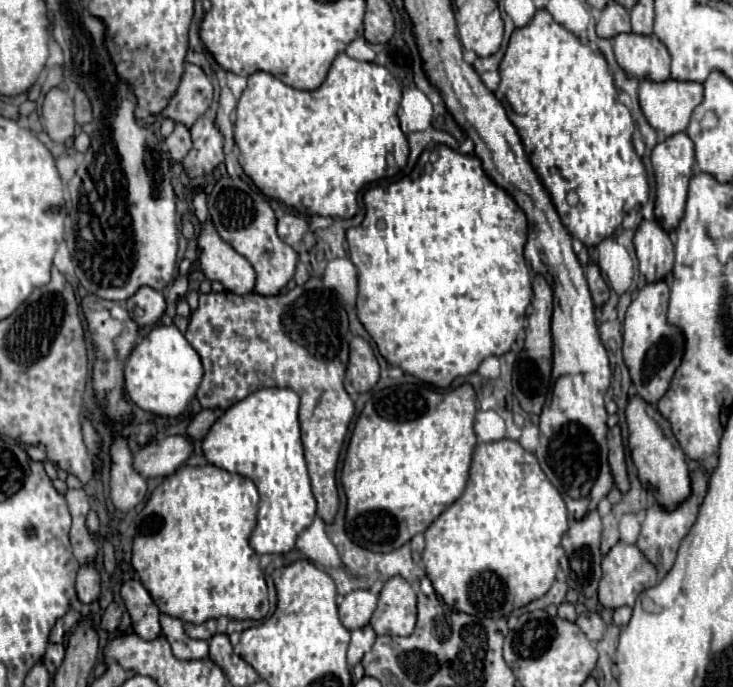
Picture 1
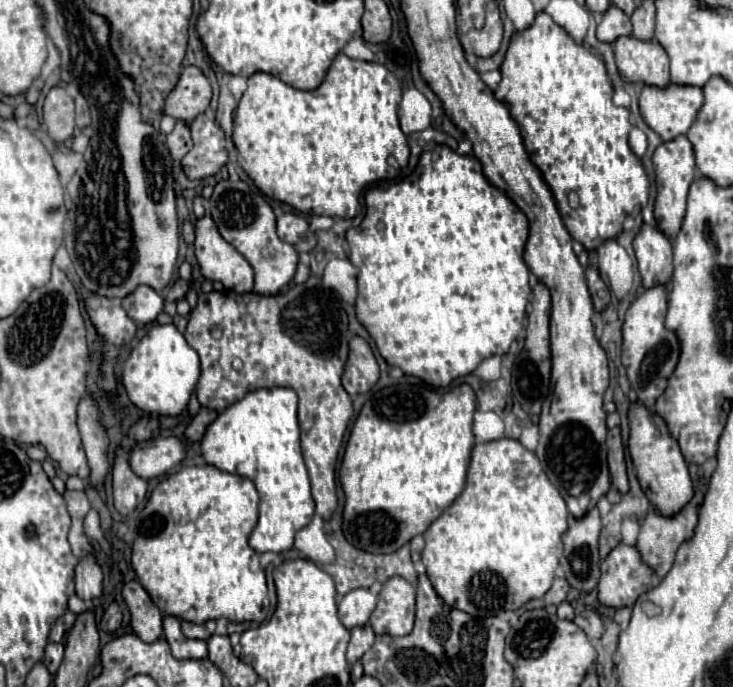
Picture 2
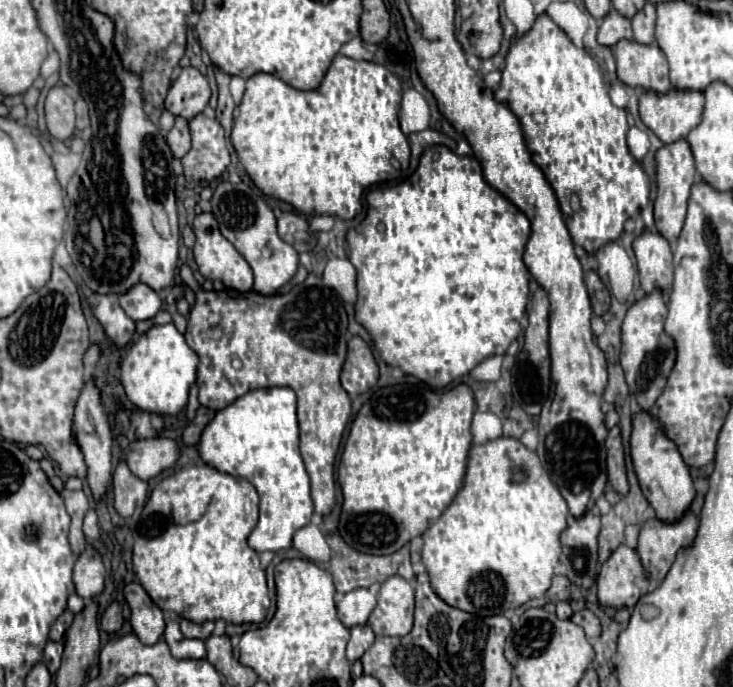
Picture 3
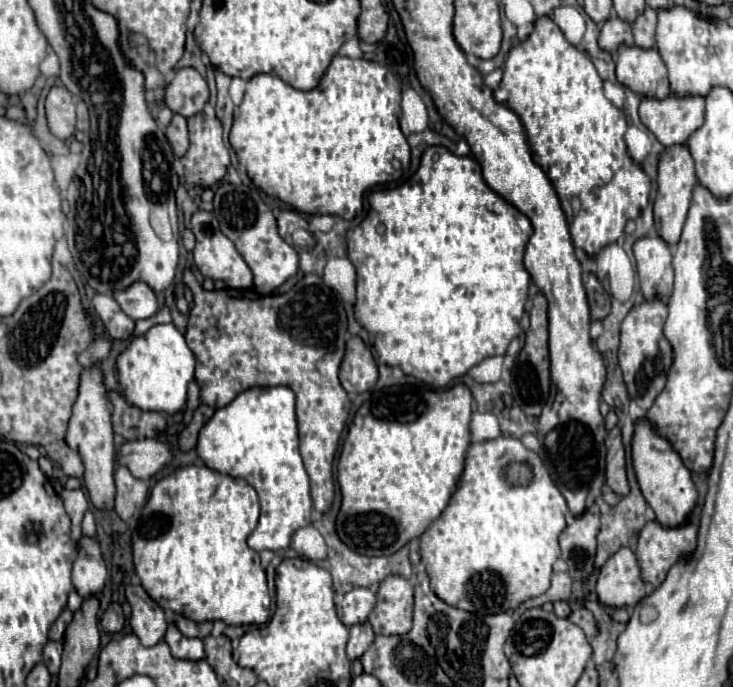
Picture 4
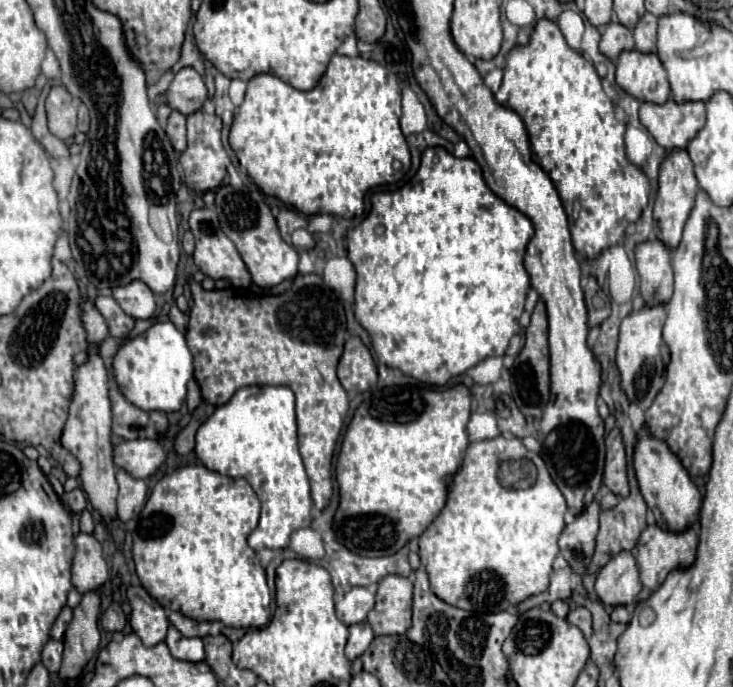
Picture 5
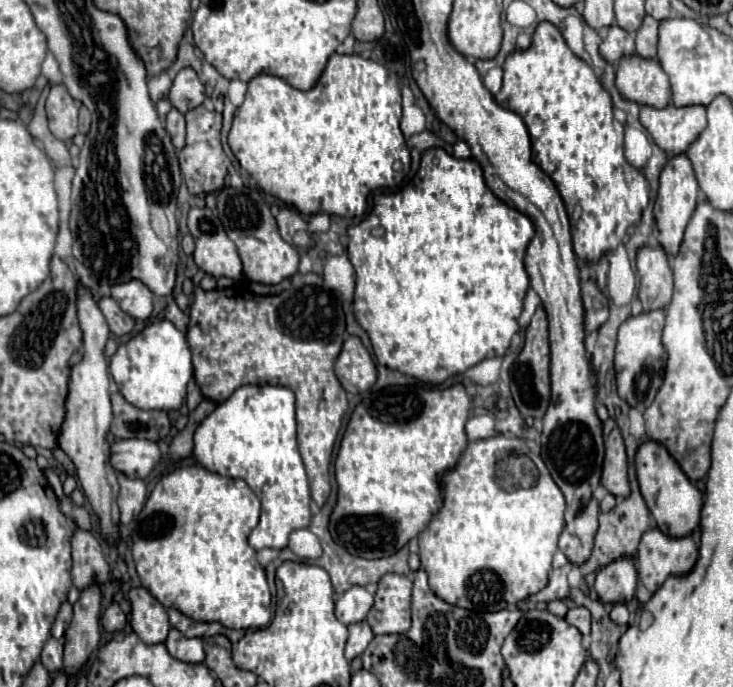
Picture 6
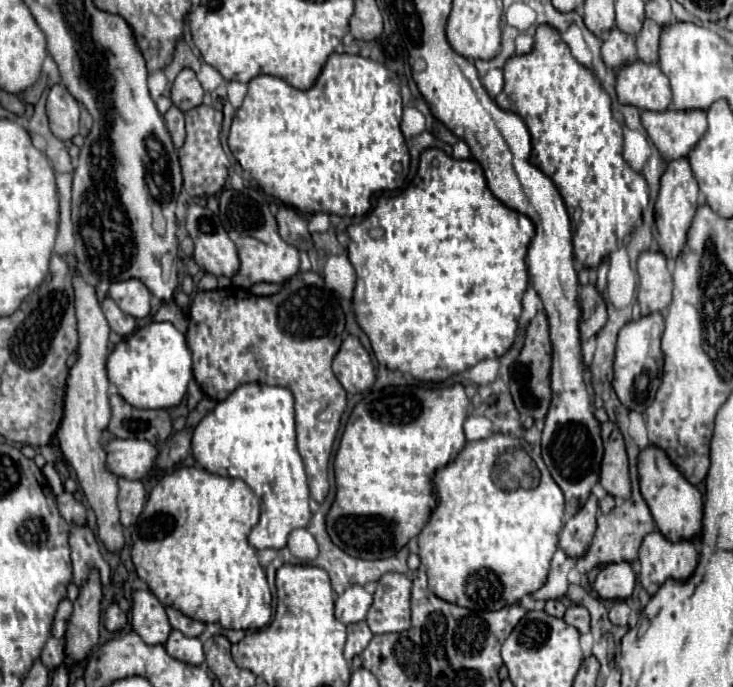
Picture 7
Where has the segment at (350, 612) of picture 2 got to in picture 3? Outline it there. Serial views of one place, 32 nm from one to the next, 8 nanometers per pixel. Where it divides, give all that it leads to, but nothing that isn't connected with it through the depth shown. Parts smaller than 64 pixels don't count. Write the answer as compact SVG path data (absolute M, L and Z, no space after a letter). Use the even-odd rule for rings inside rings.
M356 588L340 598L338 606L338 618L346 628L366 624L370 612L376 606L376 596L368 588Z

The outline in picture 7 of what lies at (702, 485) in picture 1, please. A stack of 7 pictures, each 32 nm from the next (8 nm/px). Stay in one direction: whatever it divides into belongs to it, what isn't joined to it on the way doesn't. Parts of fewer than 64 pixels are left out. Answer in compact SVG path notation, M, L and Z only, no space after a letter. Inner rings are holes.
M660 532L648 534L640 548L640 582L650 596L656 594L656 584L668 578L690 578L698 566L700 548L694 542L668 542Z

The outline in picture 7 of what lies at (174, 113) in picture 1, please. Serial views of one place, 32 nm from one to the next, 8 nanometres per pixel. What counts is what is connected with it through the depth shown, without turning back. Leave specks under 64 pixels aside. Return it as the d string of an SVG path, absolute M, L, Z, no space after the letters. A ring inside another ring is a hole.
M184 68L176 80L174 80L174 86L172 86L172 102L182 110L190 110L190 108L196 108L202 104L202 96L204 96L204 90L194 74L194 70L190 68Z

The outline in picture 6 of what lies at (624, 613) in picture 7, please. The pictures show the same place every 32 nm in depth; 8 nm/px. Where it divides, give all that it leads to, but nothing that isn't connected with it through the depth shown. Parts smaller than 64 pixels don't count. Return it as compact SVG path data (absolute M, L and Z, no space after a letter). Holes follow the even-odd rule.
M618 602L610 610L610 620L616 622L616 624L628 624L628 614L630 614L630 610L626 608L626 604Z

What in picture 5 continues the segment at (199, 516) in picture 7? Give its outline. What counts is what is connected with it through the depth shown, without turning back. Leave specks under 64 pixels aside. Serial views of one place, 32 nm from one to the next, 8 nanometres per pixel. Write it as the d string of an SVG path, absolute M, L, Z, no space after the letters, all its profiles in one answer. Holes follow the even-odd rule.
M182 466L158 480L140 512L138 538L134 538L134 564L142 586L164 608L178 610L198 622L218 620L230 628L260 628L270 622L270 590L266 572L246 538L256 528L260 500L244 478L230 478L206 466Z

